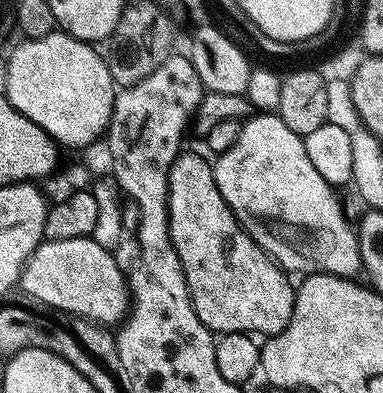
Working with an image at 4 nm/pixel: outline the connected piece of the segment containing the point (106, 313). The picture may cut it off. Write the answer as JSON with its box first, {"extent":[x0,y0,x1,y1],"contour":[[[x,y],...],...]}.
{"extent":[18,237,130,327],"contour":[[[92,237],[65,241],[45,240],[32,252],[32,258],[24,266],[18,285],[21,290],[24,288],[26,296],[52,309],[61,309],[64,313],[85,317],[100,325],[116,327],[128,316],[130,290],[126,273],[120,270],[114,258],[111,252],[100,247]]]}

